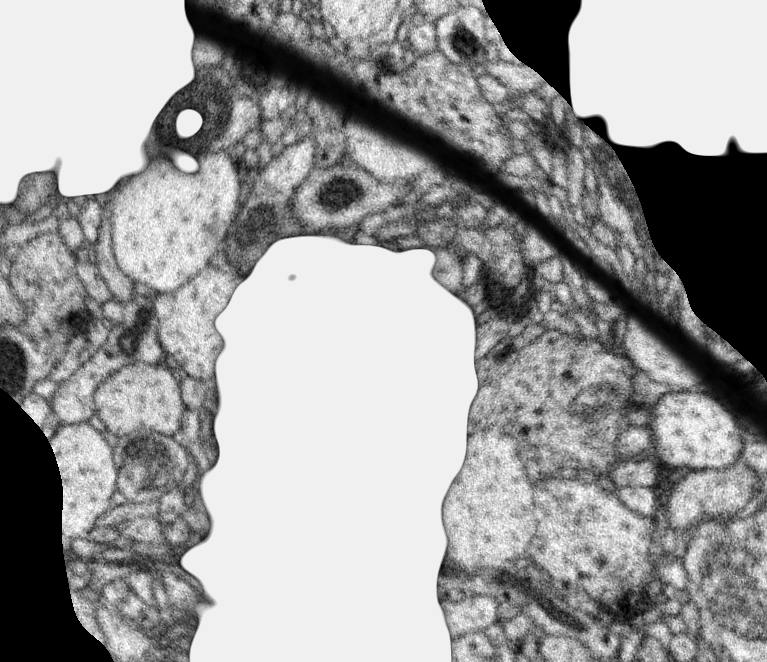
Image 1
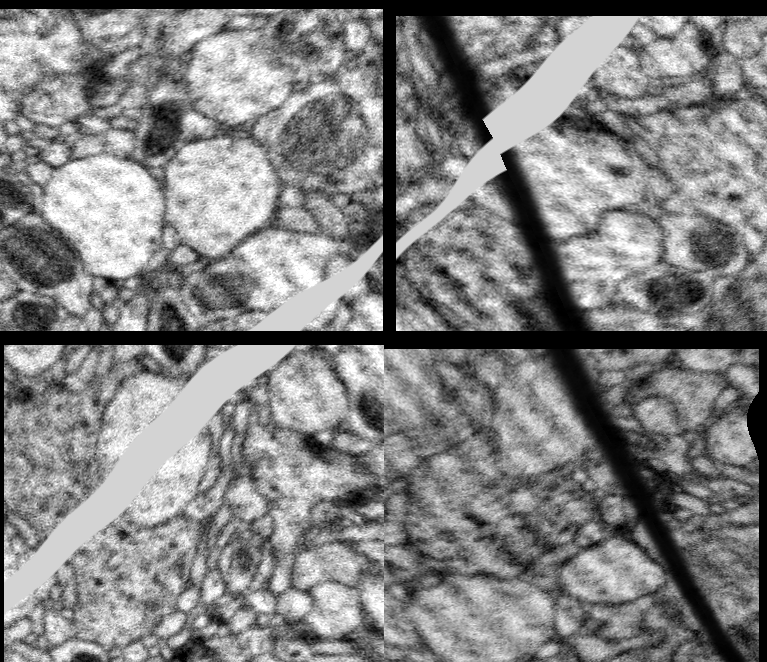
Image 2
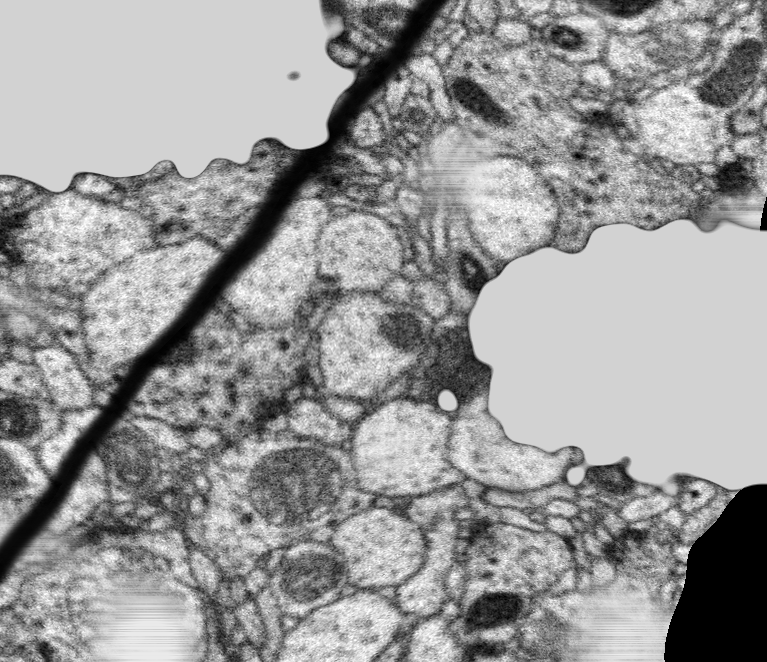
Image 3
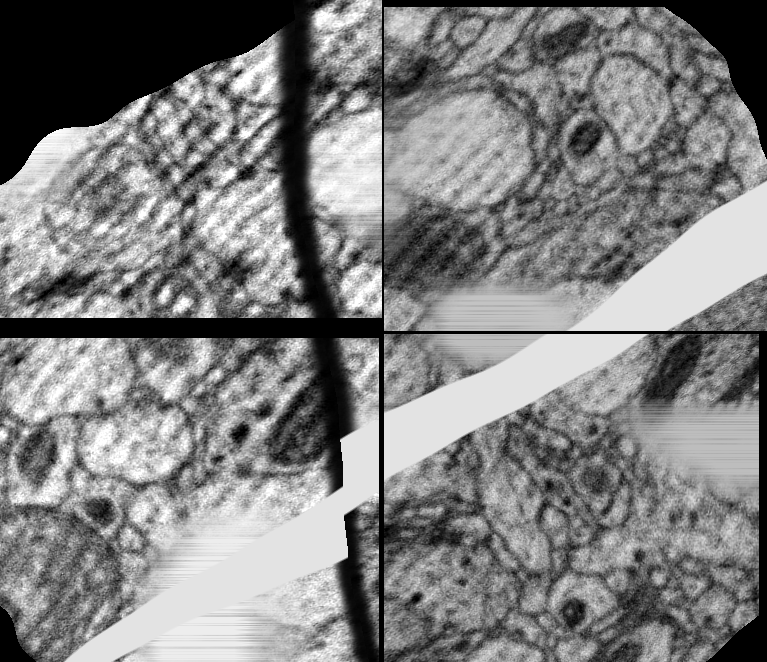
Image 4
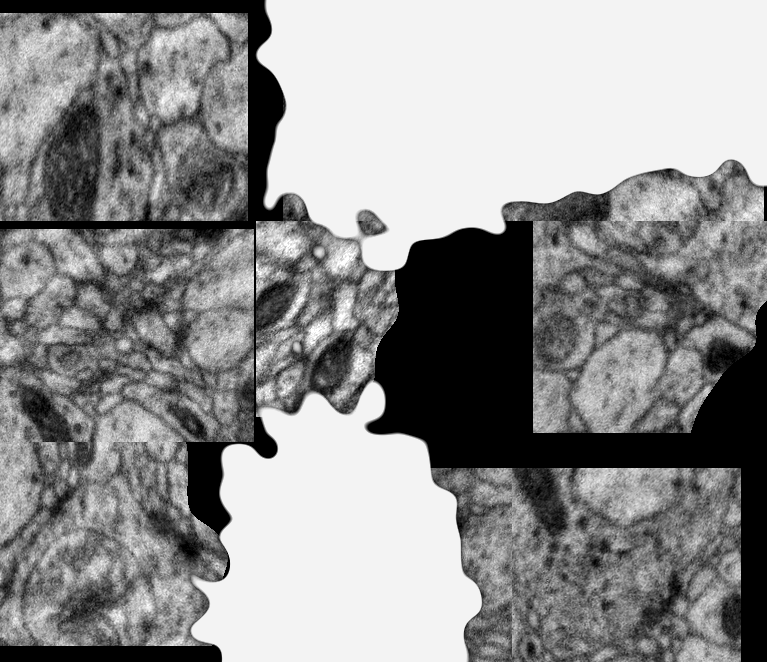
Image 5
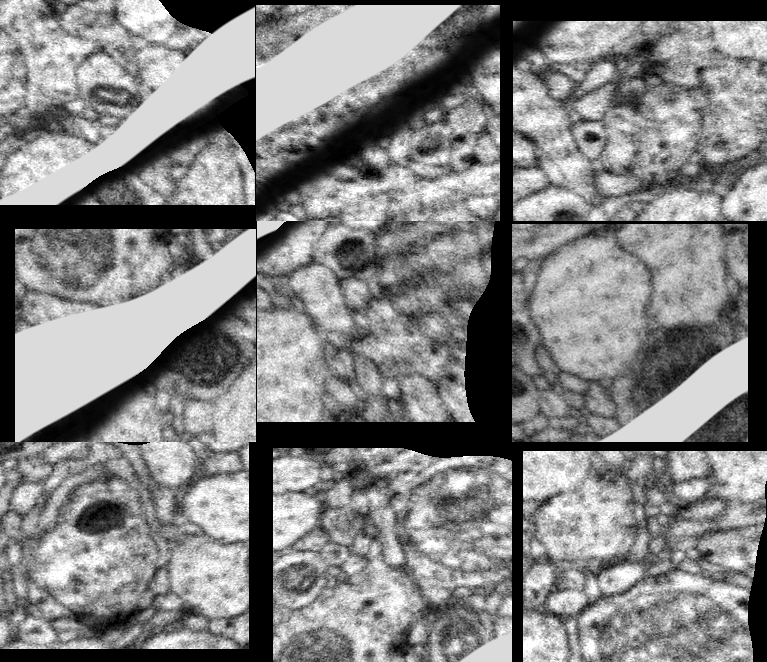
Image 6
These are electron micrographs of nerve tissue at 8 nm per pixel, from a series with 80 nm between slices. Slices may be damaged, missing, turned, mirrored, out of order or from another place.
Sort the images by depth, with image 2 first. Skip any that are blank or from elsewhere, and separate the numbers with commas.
2, 1, 3, 5, 6, 4

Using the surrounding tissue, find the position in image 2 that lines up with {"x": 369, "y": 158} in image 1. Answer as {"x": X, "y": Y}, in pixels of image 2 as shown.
{"x": 161, "y": 390}

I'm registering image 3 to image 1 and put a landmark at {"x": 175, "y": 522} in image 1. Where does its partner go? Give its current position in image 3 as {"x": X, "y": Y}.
{"x": 245, "y": 578}

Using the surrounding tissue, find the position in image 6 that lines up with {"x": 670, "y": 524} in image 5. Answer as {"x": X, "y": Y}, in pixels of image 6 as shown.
{"x": 359, "y": 102}

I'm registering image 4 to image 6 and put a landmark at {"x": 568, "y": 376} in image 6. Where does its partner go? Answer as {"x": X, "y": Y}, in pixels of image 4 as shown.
{"x": 531, "y": 177}

